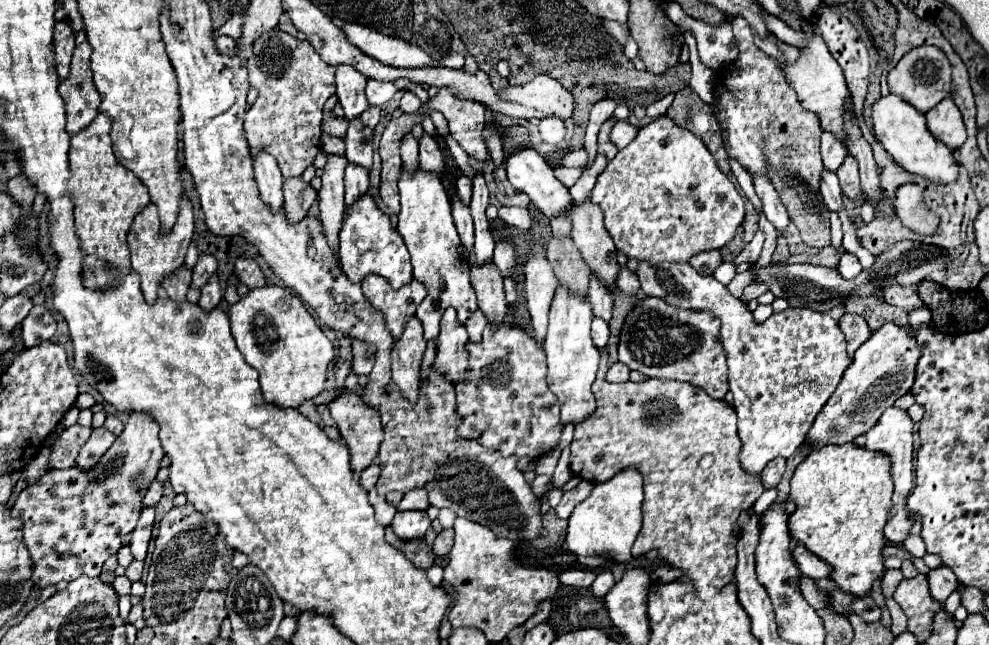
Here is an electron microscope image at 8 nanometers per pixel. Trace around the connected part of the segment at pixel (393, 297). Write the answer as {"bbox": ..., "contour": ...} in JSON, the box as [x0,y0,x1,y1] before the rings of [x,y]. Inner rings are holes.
{"bbox":[362,273,426,339],"contour":[[[370,273],[362,281],[362,291],[370,299],[370,303],[380,309],[386,317],[386,327],[390,329],[392,337],[396,339],[402,333],[404,321],[414,315],[420,301],[426,297],[426,289],[420,281],[412,279],[410,283],[394,289],[388,279]]]}

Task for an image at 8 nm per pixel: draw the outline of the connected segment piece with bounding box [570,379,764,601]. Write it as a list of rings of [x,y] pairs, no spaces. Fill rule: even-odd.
[[[596,379],[592,393],[596,397],[596,411],[584,425],[576,425],[574,441],[570,443],[572,473],[598,485],[624,469],[638,469],[644,480],[644,521],[632,547],[632,557],[656,549],[666,565],[680,569],[692,581],[702,601],[712,599],[734,579],[740,533],[738,517],[752,509],[754,501],[764,493],[760,475],[744,473],[740,465],[742,441],[736,433],[736,411],[726,399],[712,399],[704,389],[680,381],[646,379],[640,383],[608,383],[606,379]],[[704,457],[712,459],[706,467],[700,465]]]

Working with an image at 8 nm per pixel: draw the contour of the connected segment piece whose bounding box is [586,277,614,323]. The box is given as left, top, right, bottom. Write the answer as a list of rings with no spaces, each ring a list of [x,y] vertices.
[[[594,277],[590,279],[590,289],[588,289],[588,303],[592,305],[592,313],[600,319],[604,319],[606,323],[610,323],[612,319],[612,293],[608,293],[608,289],[604,289],[600,285],[600,281],[596,281]]]

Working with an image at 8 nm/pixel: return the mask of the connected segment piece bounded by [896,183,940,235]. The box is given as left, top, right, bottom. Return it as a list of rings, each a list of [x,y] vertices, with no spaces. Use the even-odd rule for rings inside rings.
[[[912,183],[898,189],[896,211],[906,227],[924,235],[932,233],[940,221],[936,215],[932,215],[932,211],[924,209],[922,191],[918,189],[918,185],[912,185]]]

